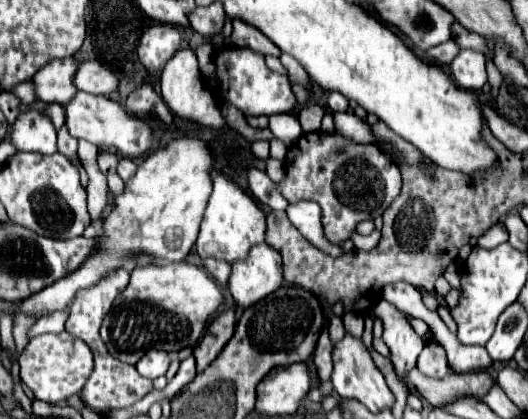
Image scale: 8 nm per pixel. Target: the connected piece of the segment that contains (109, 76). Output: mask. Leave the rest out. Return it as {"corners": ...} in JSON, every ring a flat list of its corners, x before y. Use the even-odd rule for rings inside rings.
{"corners":[[98,60,82,62,74,76,74,84,78,86,78,90,90,94,112,94,118,90,118,82,118,76,102,66]]}

